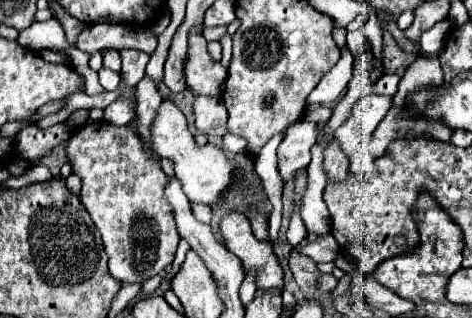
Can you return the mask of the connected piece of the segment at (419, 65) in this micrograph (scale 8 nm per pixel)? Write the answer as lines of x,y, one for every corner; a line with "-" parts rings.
417,57
417,61
405,71
405,75
399,83
399,91
393,97
393,103
397,103
397,99
401,99
401,95
409,95
409,91
413,91
413,87
429,87
429,83
443,83
441,65
437,59

